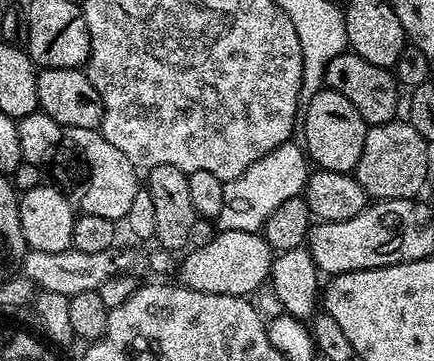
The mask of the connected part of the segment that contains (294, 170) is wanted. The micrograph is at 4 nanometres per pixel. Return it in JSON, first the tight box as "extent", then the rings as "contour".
{"extent":[221,140,308,228],"contour":[[[292,140],[280,144],[280,148],[256,160],[252,168],[248,168],[224,186],[221,225],[226,228],[262,228],[280,204],[305,191],[308,177],[306,166],[308,167],[306,152]]]}

